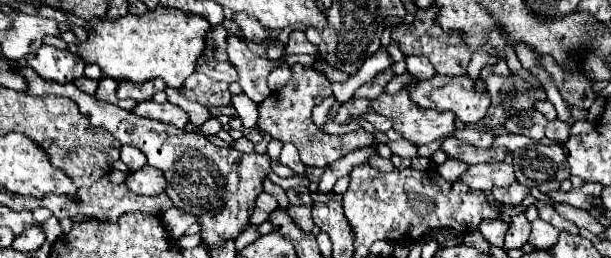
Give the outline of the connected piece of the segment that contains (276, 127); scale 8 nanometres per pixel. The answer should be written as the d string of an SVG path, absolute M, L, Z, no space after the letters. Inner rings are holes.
M294 65L292 67L292 79L280 89L274 91L270 97L266 97L260 105L258 105L258 127L262 127L262 131L266 131L270 137L276 137L280 141L288 141L288 143L296 143L298 151L300 151L300 161L304 165L312 165L312 167L328 167L330 163L334 163L338 157L344 157L346 153L352 153L356 149L362 147L370 147L376 143L374 135L358 129L352 135L342 135L342 137L334 137L334 135L326 135L322 129L318 129L312 123L312 109L326 97L332 95L330 89L330 81L304 65Z

